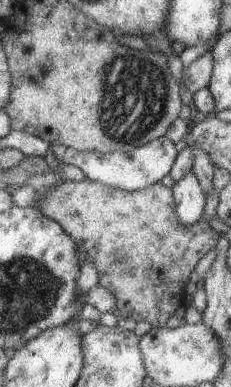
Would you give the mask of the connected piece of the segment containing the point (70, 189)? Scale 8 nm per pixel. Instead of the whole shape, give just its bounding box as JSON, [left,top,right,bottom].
[38,178,214,327]

